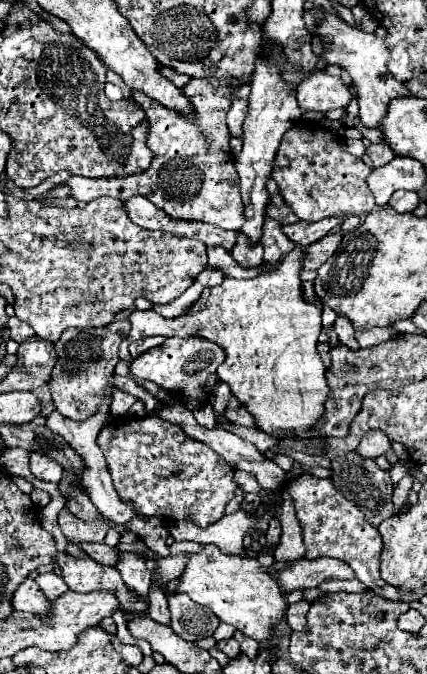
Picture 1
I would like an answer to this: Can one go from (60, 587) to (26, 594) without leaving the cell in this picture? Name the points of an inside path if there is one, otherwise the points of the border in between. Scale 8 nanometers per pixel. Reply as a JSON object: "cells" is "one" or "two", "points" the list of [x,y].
{"cells":"two","points":[[35,580],[38,583],[40,590],[46,595],[46,598],[48,598],[48,600],[53,601]]}

